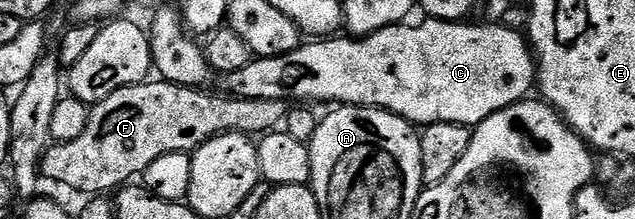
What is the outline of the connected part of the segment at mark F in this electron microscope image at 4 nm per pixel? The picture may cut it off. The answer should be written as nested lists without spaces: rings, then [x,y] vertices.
[[[150,79],[114,91],[112,95],[108,95],[107,99],[91,108],[88,125],[79,139],[57,142],[46,150],[39,165],[41,176],[45,180],[46,178],[52,179],[74,191],[86,193],[85,195],[110,193],[141,176],[142,172],[160,155],[193,152],[208,139],[220,133],[262,135],[271,132],[285,120],[288,112],[288,105],[285,101],[244,100],[232,95],[218,98],[206,92],[208,91],[172,84],[170,81],[161,79]]]

